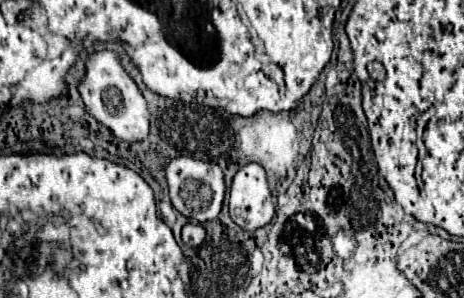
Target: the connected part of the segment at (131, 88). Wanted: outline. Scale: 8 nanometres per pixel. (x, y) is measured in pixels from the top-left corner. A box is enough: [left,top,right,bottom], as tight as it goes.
[78,50,150,142]

